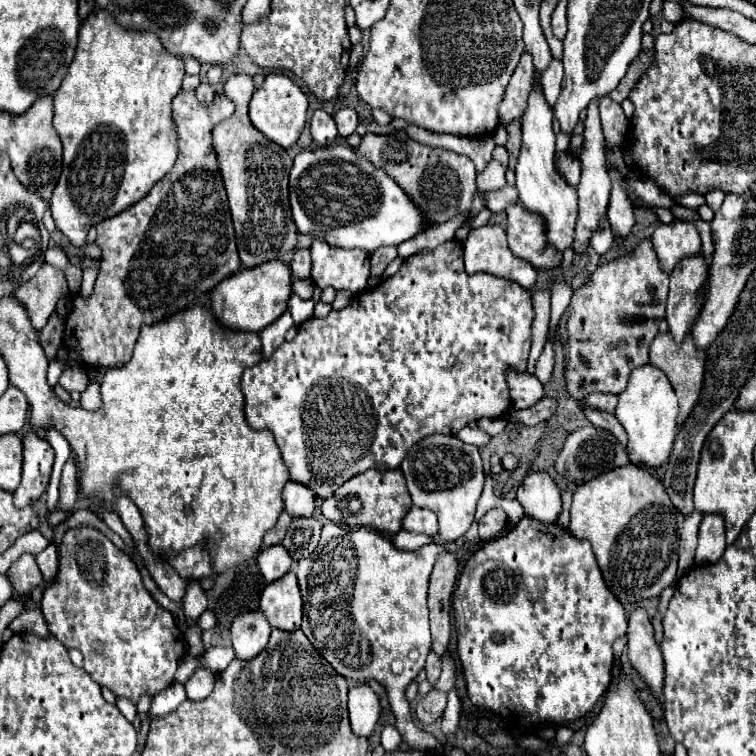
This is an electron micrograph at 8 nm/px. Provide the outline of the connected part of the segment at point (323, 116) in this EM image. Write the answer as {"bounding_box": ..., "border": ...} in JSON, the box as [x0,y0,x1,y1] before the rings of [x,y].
{"bounding_box":[310,110,338,146],"border":[[[324,110],[314,112],[312,122],[310,122],[310,132],[312,132],[312,138],[318,146],[330,146],[338,140],[334,118]]]}

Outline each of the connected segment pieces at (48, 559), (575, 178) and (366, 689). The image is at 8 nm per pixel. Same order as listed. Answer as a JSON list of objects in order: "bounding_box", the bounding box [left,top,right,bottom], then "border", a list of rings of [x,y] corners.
[{"bounding_box":[36,544,58,580],"border":[[[50,544],[50,546],[44,548],[40,554],[36,554],[36,562],[38,562],[38,568],[40,568],[44,580],[54,578],[56,570],[58,570],[58,554],[56,554],[54,544]]]},{"bounding_box":[556,152,580,186],"border":[[[560,152],[560,154],[556,154],[556,168],[566,178],[566,182],[570,182],[572,186],[578,186],[578,182],[580,182],[580,161],[578,158],[574,158],[568,152]]]},{"bounding_box":[348,684,380,738],"border":[[[366,684],[354,686],[348,692],[348,714],[350,714],[350,726],[356,736],[368,738],[380,718],[380,700],[374,694],[374,690]]]}]

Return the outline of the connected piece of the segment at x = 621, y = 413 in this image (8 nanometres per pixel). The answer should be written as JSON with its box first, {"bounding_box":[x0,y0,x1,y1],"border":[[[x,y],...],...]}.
{"bounding_box":[616,364,678,470],"border":[[[652,364],[640,366],[630,374],[630,382],[626,390],[620,392],[618,398],[620,400],[616,406],[616,418],[620,420],[620,424],[628,434],[626,450],[632,464],[650,470],[662,468],[672,452],[676,436],[676,418],[678,418],[678,400],[666,374],[654,368]]]}

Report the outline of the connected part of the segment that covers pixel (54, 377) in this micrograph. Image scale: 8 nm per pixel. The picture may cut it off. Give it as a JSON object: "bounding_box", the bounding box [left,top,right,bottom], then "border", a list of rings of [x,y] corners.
{"bounding_box":[48,360,68,386],"border":[[[52,360],[50,362],[50,368],[48,368],[48,384],[50,386],[56,386],[58,384],[58,378],[62,374],[62,366],[68,364],[68,362],[60,362],[60,360]]]}

